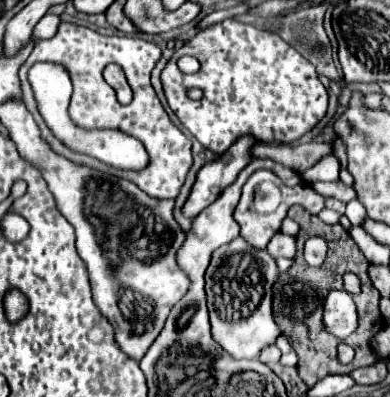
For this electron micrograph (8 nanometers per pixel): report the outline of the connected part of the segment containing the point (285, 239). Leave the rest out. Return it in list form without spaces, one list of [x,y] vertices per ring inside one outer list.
[[[276,233],[274,239],[268,245],[268,253],[272,257],[294,259],[294,255],[296,255],[296,239],[290,237],[290,235],[284,235],[284,233]]]

